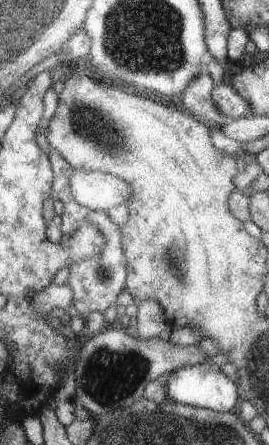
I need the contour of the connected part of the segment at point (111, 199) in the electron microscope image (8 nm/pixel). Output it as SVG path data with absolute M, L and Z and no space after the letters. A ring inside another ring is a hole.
M71 169L67 177L69 197L89 210L102 210L125 204L131 189L127 183L103 172Z

